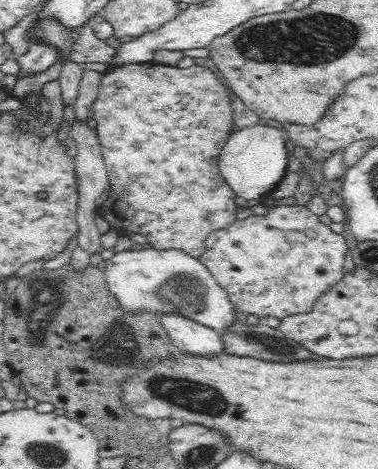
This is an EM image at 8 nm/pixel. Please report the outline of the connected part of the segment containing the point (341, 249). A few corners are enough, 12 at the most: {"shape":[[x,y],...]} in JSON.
{"shape":[[309,208],[237,215],[203,237],[236,309],[305,313],[347,272]]}

